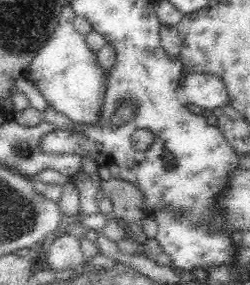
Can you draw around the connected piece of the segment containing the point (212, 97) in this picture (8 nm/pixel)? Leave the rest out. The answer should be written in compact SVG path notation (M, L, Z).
M190 73L184 76L184 92L188 102L201 109L214 110L228 105L228 93L224 81L213 74Z

